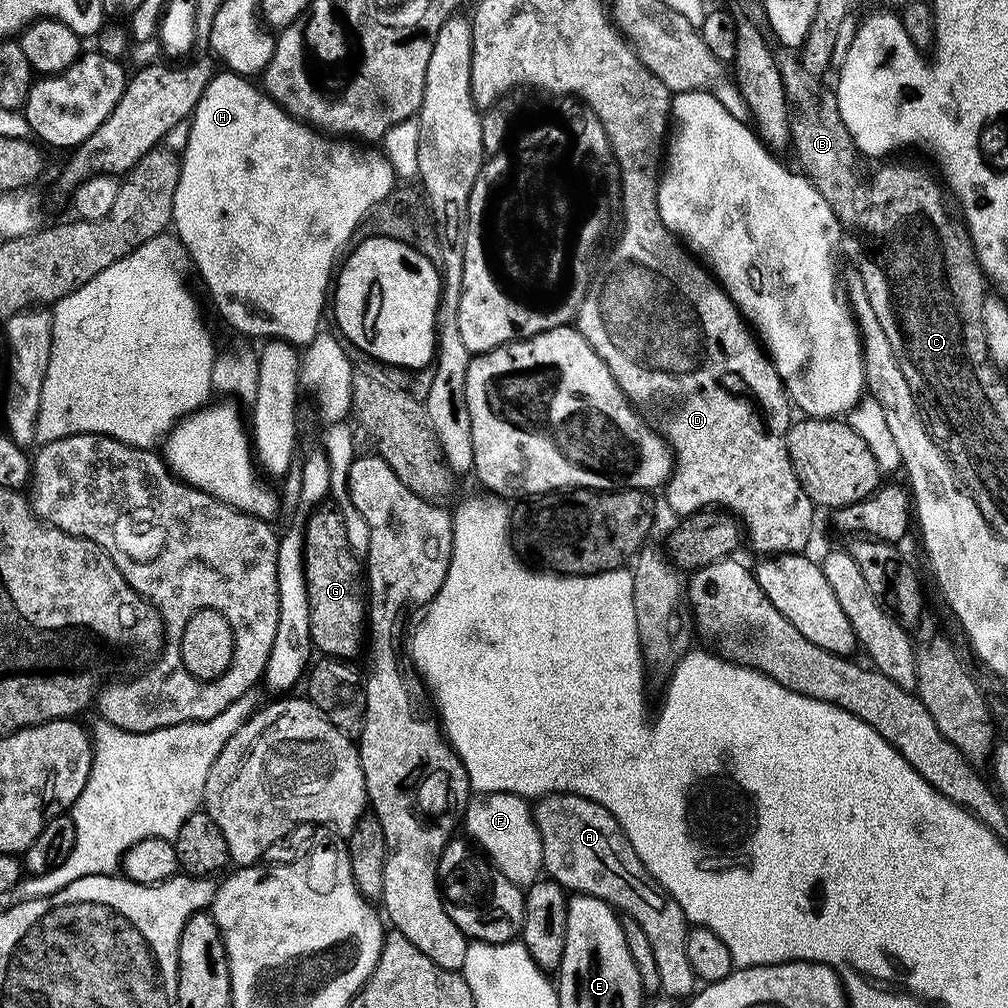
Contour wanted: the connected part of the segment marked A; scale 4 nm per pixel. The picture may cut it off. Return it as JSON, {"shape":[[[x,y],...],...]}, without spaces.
{"shape":[[[552,792],[534,804],[538,834],[542,838],[544,872],[569,893],[604,900],[623,915],[634,918],[654,950],[660,992],[665,997],[688,998],[697,991],[696,975],[686,958],[689,923],[682,906],[646,870],[642,858],[626,838],[619,822],[598,802],[573,792]]]}

